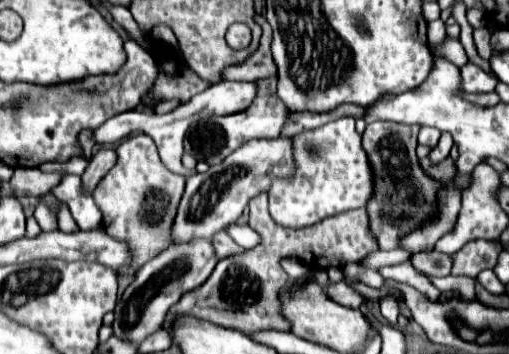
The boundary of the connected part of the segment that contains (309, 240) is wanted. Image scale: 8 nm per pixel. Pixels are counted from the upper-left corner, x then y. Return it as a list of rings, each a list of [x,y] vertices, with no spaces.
[[[267,194],[255,196],[249,204],[249,210],[249,226],[261,234],[261,244],[245,254],[219,260],[211,276],[197,290],[187,292],[171,308],[171,312],[167,312],[167,320],[161,328],[173,330],[179,316],[193,316],[223,328],[245,332],[247,336],[263,330],[291,332],[291,322],[281,314],[279,302],[279,292],[285,286],[285,270],[281,268],[281,260],[285,256],[297,258],[307,266],[315,266],[315,270],[327,270],[331,266],[343,268],[345,264],[361,262],[369,252],[377,250],[375,240],[369,234],[365,208],[343,212],[305,228],[285,228],[277,224],[269,216]]]

